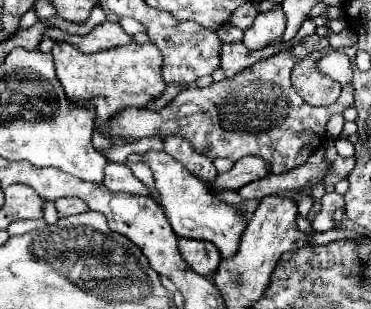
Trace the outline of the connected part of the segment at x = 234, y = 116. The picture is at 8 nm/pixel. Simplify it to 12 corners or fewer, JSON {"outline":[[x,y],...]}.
{"outline":[[294,50],[124,108],[110,136],[180,136],[210,160],[256,154],[272,172],[326,140],[342,88],[314,108],[290,84]]}

